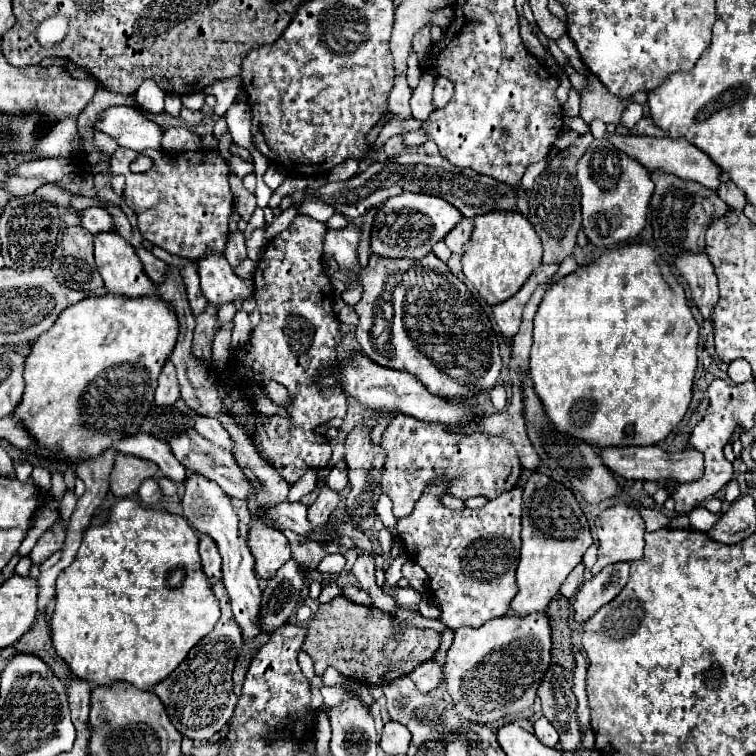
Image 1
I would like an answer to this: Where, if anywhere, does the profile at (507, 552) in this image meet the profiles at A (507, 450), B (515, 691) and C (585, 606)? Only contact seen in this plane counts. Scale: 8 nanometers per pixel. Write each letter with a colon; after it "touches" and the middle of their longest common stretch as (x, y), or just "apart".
A: touches (423, 491)
B: touches (482, 624)
C: apart

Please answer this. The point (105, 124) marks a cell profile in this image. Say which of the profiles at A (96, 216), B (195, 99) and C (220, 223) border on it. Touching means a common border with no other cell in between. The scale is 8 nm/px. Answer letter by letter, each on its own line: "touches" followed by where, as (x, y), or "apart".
A: apart
B: apart
C: touches (129, 148)

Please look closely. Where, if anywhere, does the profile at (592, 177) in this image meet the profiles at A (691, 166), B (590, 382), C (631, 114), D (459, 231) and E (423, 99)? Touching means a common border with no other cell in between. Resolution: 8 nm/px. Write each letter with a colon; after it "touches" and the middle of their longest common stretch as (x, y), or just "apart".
A: touches (624, 153)
B: touches (615, 245)
C: apart
D: apart
E: apart

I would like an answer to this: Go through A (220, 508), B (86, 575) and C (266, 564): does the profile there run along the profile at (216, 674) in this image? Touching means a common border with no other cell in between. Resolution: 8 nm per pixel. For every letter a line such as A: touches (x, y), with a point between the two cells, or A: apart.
A: touches (232, 610)
B: touches (198, 640)
C: apart

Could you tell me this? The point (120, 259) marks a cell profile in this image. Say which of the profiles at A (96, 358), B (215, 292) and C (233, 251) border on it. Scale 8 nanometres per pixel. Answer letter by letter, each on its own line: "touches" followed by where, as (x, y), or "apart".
A: touches (130, 298)
B: apart
C: apart

